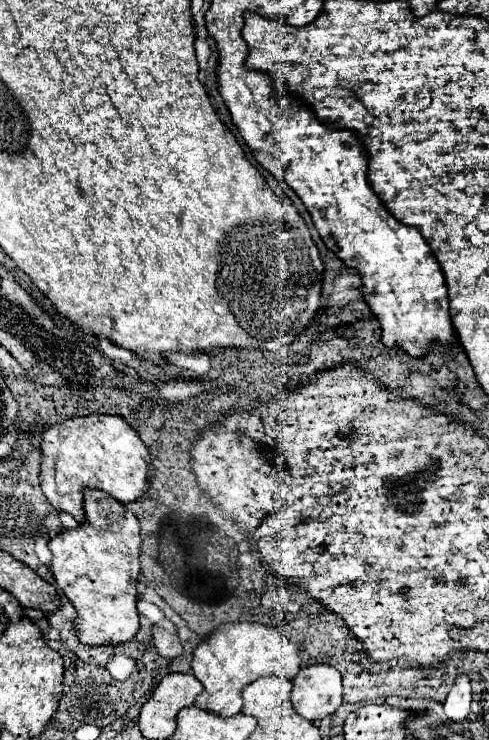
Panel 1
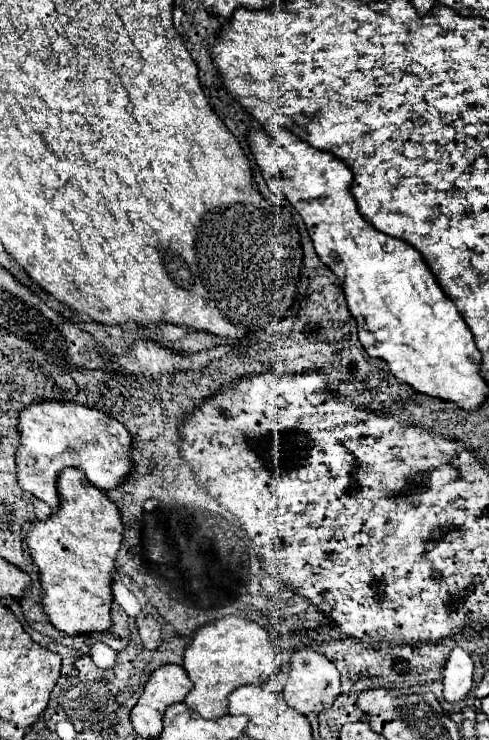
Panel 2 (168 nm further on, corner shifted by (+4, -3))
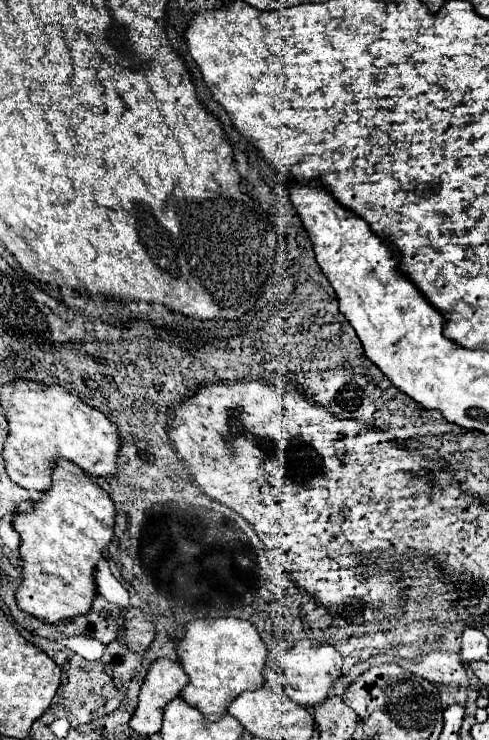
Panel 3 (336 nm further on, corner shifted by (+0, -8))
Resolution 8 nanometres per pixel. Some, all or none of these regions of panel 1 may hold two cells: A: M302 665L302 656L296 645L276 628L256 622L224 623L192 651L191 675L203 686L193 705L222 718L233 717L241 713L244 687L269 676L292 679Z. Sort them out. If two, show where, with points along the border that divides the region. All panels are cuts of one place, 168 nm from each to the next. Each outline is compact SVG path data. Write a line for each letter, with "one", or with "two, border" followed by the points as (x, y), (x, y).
A: one

